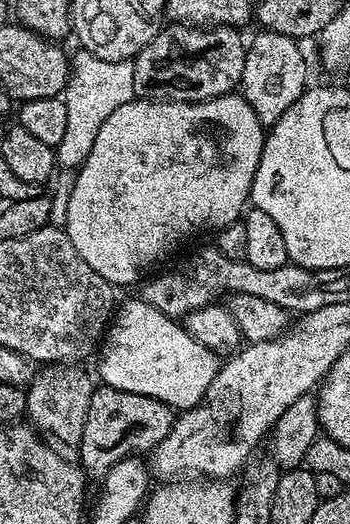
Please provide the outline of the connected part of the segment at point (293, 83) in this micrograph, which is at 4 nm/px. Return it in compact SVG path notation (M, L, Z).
M264 29L253 41L247 42L246 63L242 67L239 88L242 96L254 107L254 115L265 127L270 127L304 94L308 81L308 61L300 50L301 42L293 37Z

